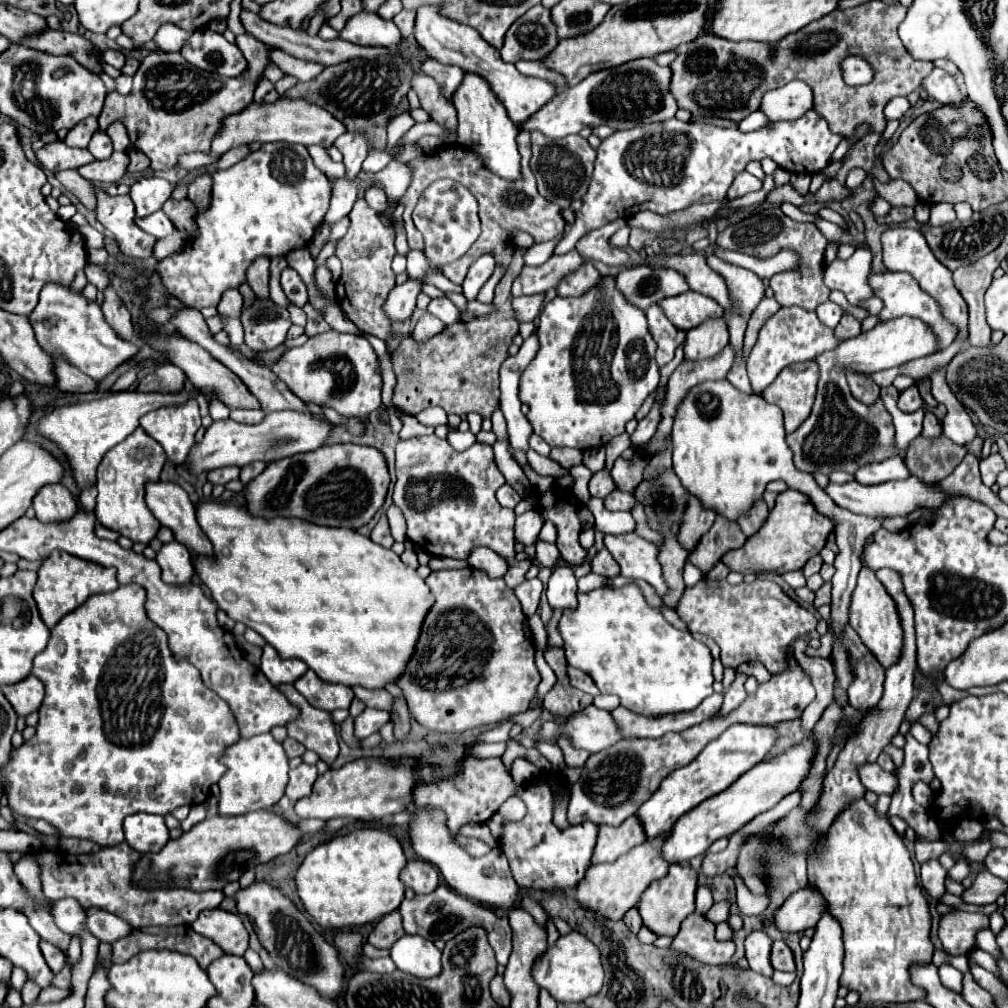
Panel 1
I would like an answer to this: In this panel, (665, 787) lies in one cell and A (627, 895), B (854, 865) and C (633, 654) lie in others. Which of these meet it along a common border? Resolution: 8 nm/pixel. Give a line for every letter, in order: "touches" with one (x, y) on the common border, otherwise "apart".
A: touches (659, 833)
B: apart
C: apart

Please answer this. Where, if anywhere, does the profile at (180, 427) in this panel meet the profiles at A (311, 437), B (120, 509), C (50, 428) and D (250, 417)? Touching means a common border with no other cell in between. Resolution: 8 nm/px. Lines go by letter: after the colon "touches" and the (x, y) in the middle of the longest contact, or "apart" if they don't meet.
A: touches (188, 454)
B: touches (155, 440)
C: touches (164, 406)
D: apart

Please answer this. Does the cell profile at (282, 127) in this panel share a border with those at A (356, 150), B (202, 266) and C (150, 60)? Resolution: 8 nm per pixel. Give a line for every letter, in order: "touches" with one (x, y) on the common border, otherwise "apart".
A: touches (340, 135)
B: touches (286, 142)
C: touches (213, 135)

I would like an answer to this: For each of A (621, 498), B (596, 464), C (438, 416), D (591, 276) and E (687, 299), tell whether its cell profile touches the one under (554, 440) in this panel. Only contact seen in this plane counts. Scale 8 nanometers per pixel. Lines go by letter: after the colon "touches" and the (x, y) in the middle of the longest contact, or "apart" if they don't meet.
A: apart
B: touches (593, 447)
C: apart
D: touches (583, 293)
E: apart

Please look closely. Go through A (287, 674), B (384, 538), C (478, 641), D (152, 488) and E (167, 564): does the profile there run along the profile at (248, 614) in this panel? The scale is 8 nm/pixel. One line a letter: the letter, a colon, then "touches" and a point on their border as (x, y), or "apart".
A: touches (288, 658)
B: touches (378, 544)
C: touches (420, 628)
D: touches (205, 536)
E: touches (192, 562)

